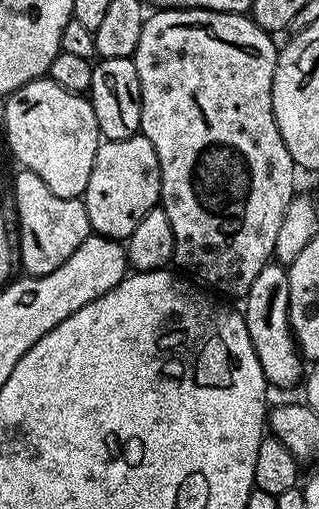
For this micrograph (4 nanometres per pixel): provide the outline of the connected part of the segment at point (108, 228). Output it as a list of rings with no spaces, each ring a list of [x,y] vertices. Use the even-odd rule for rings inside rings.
[[[135,135],[122,140],[105,140],[97,147],[95,166],[91,170],[91,182],[87,182],[87,190],[83,197],[89,227],[96,235],[106,236],[112,240],[128,241],[129,235],[143,222],[149,211],[158,207],[161,199],[161,171],[159,158],[155,154],[155,146],[147,142],[143,135]]]

